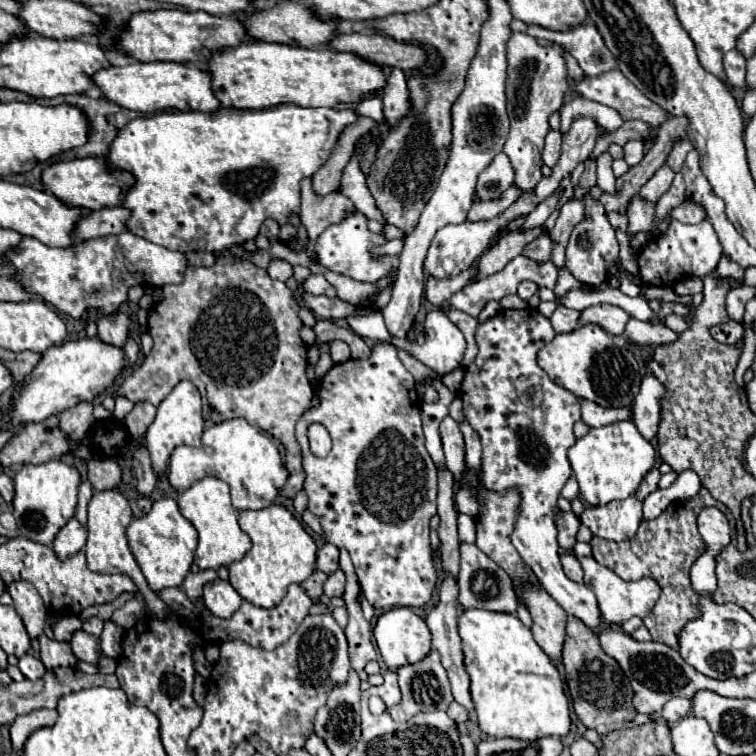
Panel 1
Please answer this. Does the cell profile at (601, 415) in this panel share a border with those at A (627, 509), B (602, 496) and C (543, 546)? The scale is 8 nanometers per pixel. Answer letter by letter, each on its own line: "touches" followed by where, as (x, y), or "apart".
A: apart
B: touches (610, 422)
C: touches (580, 409)

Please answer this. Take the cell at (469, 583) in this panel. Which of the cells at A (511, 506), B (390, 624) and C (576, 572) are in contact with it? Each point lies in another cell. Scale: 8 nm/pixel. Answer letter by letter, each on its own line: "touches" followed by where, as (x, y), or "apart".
A: touches (493, 560)
B: apart
C: apart

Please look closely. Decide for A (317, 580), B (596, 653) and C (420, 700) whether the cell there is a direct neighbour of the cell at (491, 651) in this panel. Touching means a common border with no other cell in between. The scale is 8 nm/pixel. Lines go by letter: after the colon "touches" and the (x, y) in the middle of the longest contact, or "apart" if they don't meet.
A: apart
B: touches (568, 695)
C: apart

